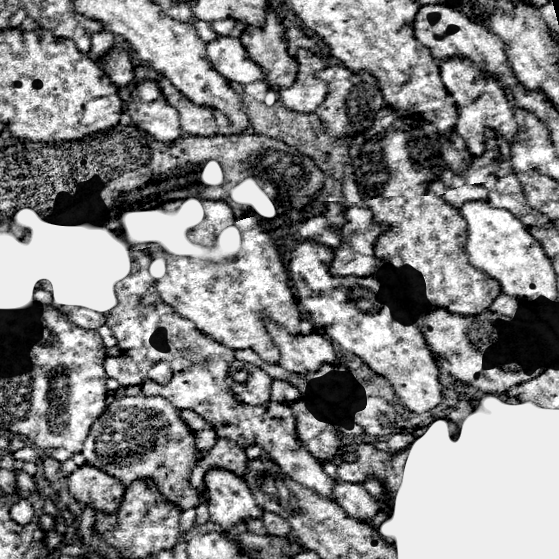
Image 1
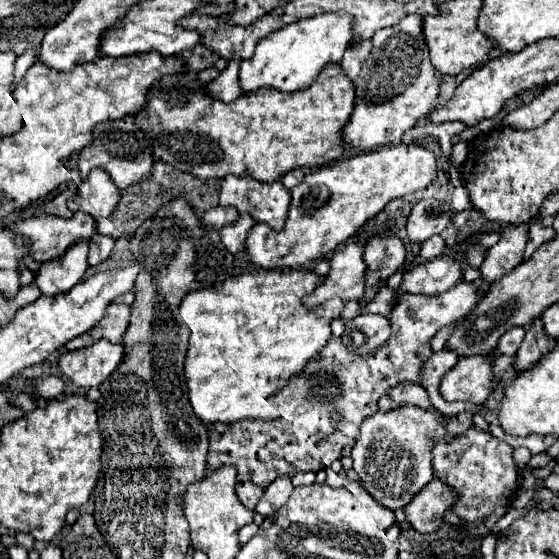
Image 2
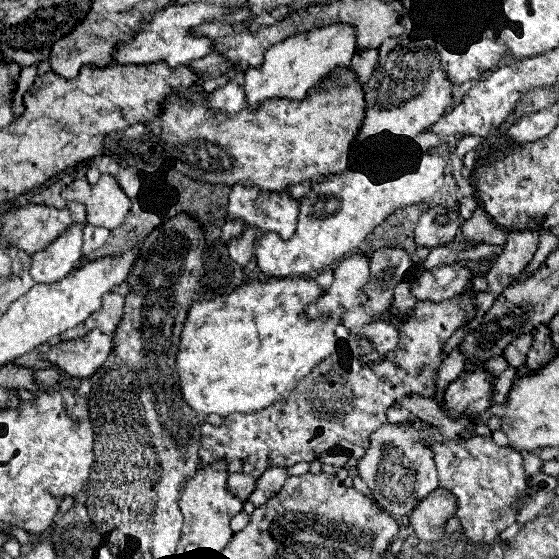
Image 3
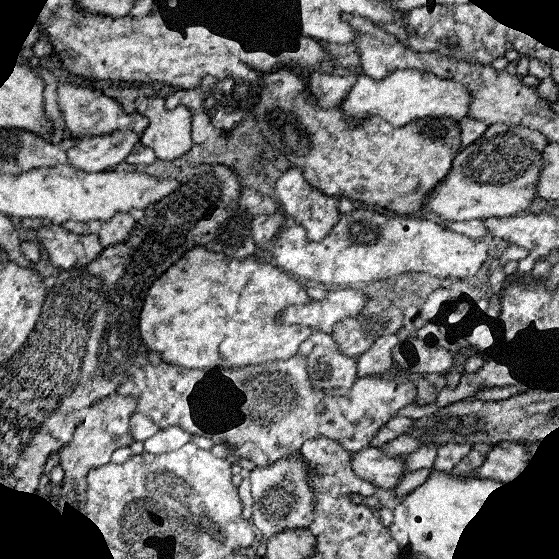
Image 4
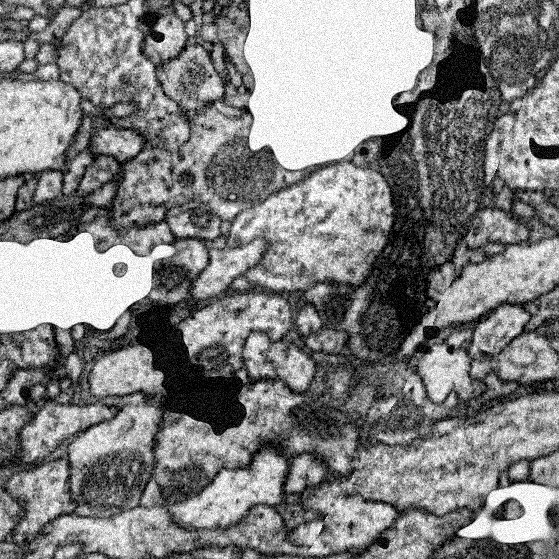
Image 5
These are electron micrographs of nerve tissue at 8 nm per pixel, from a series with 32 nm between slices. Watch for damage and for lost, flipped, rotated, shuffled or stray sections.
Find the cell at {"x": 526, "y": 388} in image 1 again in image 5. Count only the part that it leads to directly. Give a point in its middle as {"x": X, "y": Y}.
{"x": 46, "y": 490}

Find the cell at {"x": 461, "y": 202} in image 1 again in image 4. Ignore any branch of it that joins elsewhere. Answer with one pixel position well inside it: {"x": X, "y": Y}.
{"x": 330, "y": 91}

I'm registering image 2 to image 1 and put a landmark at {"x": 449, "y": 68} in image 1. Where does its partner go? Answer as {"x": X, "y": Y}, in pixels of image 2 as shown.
{"x": 105, "y": 47}

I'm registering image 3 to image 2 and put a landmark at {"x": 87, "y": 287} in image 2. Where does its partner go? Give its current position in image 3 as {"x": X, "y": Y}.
{"x": 80, "y": 278}

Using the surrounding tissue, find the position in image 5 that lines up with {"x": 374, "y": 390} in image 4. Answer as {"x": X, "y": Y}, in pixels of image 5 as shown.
{"x": 144, "y": 216}

